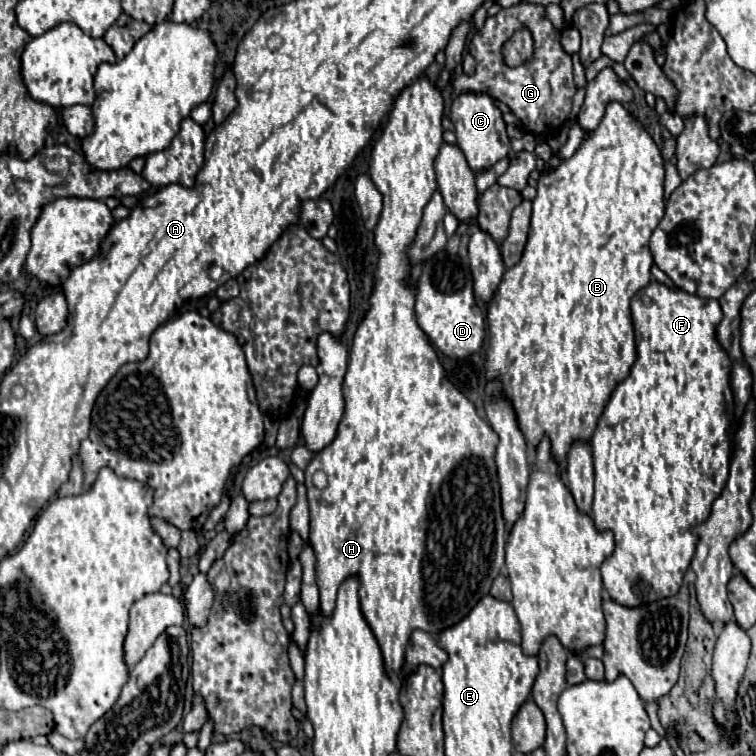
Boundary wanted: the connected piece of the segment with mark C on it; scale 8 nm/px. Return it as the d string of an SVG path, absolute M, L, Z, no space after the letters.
M467 92L467 94L461 94L457 100L453 100L451 122L455 124L459 148L465 154L473 172L481 172L509 154L511 142L509 142L509 136L505 130L503 114L495 106L493 96L489 92Z

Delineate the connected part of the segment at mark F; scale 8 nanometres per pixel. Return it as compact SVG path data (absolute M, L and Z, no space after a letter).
M651 282L647 288L639 290L631 300L631 312L633 312L633 326L635 326L635 342L637 342L637 360L631 368L631 374L627 380L623 380L615 392L611 394L611 400L607 408L603 410L603 416L597 424L597 430L591 438L591 452L593 452L593 464L595 464L595 500L593 500L593 522L599 532L613 532L615 536L615 552L605 560L601 566L603 574L603 586L611 600L615 600L621 606L627 608L639 608L641 604L651 604L667 596L675 596L683 584L683 576L693 560L695 548L697 548L697 534L693 532L693 526L703 524L709 518L709 508L713 508L713 500L717 500L717 492L725 488L723 476L729 476L729 456L731 456L731 420L733 420L733 396L729 388L729 356L723 352L719 342L715 340L715 326L721 320L721 306L713 298L699 298L695 294L687 294L683 290L671 290L659 282Z

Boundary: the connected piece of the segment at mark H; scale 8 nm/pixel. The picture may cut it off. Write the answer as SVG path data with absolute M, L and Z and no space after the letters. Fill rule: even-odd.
M419 76L417 80L413 80L413 84L405 86L393 100L393 108L389 112L387 124L383 128L381 138L375 142L373 152L371 152L371 168L369 168L369 176L373 180L373 184L377 186L377 190L383 194L383 212L379 218L379 224L375 228L375 244L381 252L379 256L379 268L377 268L377 282L375 282L375 290L371 294L371 310L367 312L365 320L359 324L355 338L353 338L353 346L351 346L351 354L349 354L349 368L345 374L345 382L343 382L343 396L345 396L345 414L339 422L339 430L335 440L321 452L317 452L313 456L313 460L309 462L309 466L305 468L305 486L307 486L307 500L309 500L309 516L311 516L311 530L309 530L309 542L311 548L315 552L317 558L317 568L315 568L315 576L317 576L317 586L319 586L319 612L321 616L331 616L333 608L335 608L335 600L337 600L337 588L351 576L359 578L359 600L361 600L361 612L367 620L367 624L371 626L379 646L381 646L381 654L383 654L383 662L387 668L389 676L395 676L401 672L403 664L405 664L405 646L409 642L409 636L413 630L425 630L433 636L439 636L445 628L451 628L453 624L461 622L473 608L475 604L489 594L493 580L499 576L503 564L505 564L505 522L501 516L501 500L499 500L499 482L497 482L497 468L495 468L495 448L497 448L497 434L493 432L493 428L477 416L475 406L447 380L443 366L439 364L439 358L433 350L433 346L429 344L425 332L417 326L415 320L415 288L407 286L409 280L409 262L405 258L405 250L411 244L411 240L415 238L417 226L421 222L421 214L425 204L429 202L429 198L433 196L433 192L437 190L437 180L435 180L435 158L437 152L443 146L443 112L445 110L445 100L443 100L443 92L441 88L437 88L437 84L433 80L429 80L427 76ZM323 470L327 474L327 488L319 490L313 486L311 476L313 472Z

